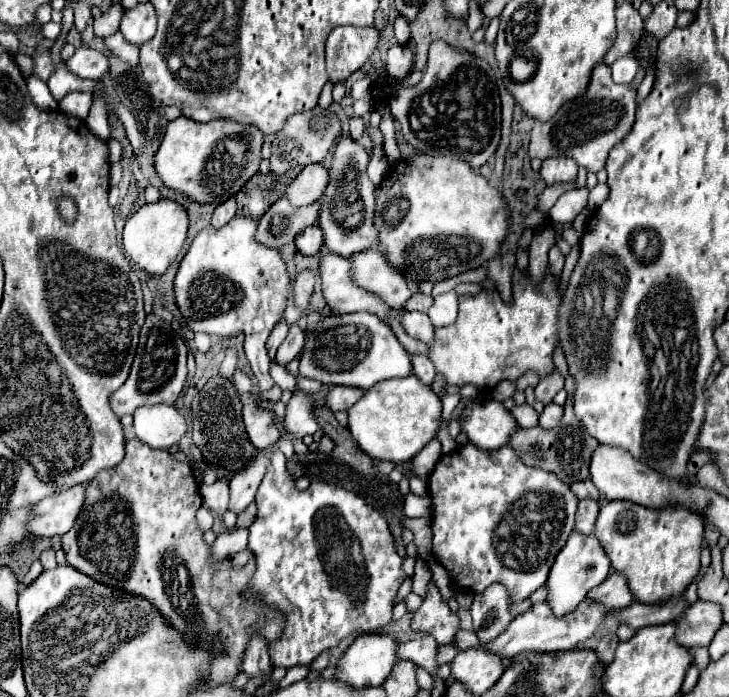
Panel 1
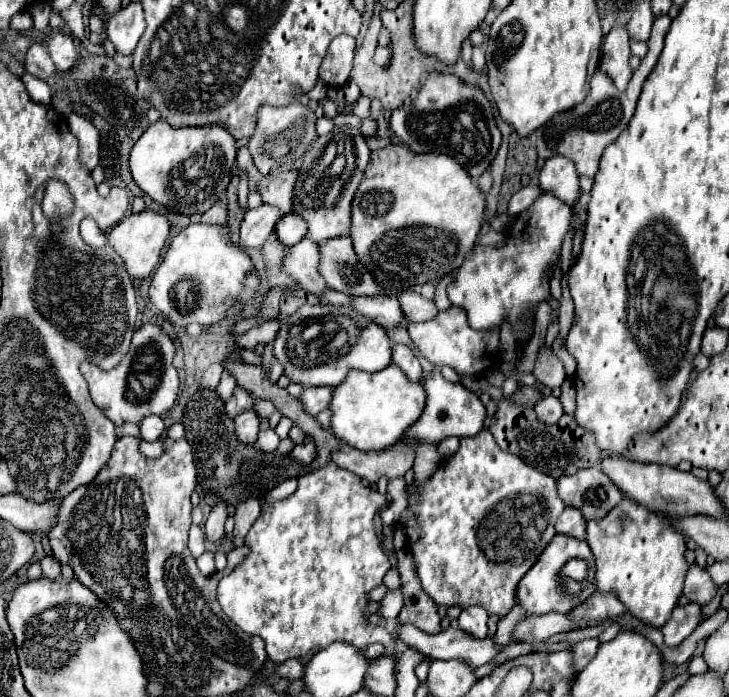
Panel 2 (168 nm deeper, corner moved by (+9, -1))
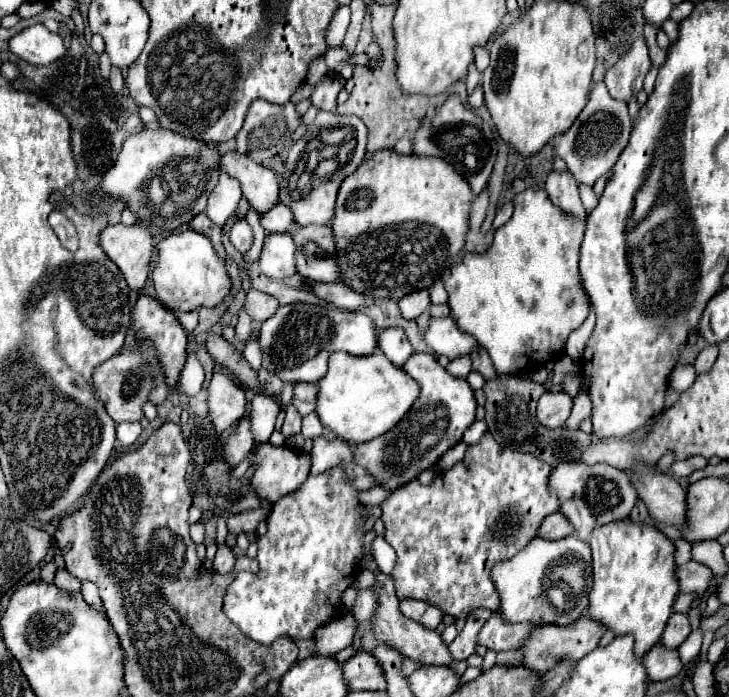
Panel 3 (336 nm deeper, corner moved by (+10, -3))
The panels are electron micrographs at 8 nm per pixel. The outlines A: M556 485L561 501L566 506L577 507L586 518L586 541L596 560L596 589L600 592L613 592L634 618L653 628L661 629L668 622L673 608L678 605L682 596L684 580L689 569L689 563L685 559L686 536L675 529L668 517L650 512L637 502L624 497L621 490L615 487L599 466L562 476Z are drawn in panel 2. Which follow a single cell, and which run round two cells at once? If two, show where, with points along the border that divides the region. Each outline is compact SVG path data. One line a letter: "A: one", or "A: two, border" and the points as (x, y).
A: two, border (624, 497), (602, 517), (592, 518), (587, 521)

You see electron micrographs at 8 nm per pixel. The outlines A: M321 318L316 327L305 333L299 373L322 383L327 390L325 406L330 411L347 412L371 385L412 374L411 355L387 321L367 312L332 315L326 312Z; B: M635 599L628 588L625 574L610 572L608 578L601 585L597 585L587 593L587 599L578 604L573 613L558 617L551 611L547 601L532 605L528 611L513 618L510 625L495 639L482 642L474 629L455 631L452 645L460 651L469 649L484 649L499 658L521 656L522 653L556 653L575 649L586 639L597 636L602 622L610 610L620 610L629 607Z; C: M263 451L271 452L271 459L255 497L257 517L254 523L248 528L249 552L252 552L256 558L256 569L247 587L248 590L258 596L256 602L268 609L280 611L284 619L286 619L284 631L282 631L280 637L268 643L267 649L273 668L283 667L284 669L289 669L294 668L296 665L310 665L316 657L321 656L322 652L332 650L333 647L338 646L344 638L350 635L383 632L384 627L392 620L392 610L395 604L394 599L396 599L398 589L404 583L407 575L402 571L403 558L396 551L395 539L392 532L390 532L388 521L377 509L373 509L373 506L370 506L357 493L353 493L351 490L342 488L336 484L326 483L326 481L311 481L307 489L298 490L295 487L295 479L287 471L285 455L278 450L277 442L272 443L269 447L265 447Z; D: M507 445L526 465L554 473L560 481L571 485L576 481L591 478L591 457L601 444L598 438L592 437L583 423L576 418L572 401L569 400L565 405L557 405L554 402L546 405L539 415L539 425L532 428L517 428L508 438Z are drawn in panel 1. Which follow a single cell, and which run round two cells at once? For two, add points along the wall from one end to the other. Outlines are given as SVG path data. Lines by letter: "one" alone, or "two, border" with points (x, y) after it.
A: two, border (325, 387), (329, 385), (349, 385), (362, 390)
B: two, border (587, 599), (600, 603), (608, 610)
C: one
D: two, border (563, 405), (563, 414), (556, 424), (547, 429), (539, 425)

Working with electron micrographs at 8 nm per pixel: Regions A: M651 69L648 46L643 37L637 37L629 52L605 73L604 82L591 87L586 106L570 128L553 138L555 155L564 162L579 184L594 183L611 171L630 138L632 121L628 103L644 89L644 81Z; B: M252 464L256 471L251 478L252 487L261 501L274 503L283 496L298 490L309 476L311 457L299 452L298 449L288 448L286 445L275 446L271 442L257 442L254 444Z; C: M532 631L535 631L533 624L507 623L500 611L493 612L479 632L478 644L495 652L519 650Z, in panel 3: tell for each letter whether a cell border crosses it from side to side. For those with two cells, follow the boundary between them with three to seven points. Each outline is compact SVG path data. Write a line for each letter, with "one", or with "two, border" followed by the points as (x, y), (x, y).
A: two, border (604, 83), (607, 91), (614, 98), (620, 99), (627, 105)
B: one
C: one

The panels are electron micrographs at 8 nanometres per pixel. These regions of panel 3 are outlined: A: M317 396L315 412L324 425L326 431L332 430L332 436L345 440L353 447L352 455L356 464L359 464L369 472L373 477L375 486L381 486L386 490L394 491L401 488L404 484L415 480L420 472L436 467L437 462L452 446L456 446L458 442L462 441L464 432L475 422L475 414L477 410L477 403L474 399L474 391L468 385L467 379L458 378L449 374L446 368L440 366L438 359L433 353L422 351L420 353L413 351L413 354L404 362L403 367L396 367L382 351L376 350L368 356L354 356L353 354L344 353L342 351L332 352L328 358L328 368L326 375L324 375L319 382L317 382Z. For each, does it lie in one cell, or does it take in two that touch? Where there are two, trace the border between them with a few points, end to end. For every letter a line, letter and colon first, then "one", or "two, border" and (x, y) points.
A: two, border (403, 367), (417, 384), (419, 393), (390, 430), (353, 447)

